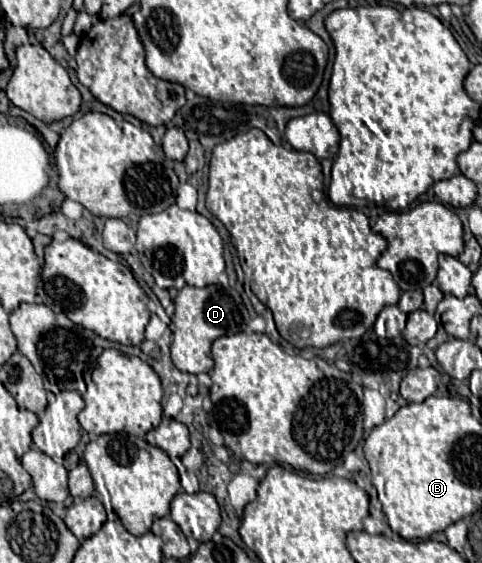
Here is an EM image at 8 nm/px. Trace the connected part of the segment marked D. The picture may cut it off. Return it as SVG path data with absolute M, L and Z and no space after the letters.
M185 285L175 297L175 313L171 317L173 325L173 343L171 343L171 361L179 371L185 373L209 373L213 367L211 343L223 335L235 335L245 329L245 319L237 307L235 297L225 291L221 285L209 287L189 287Z

